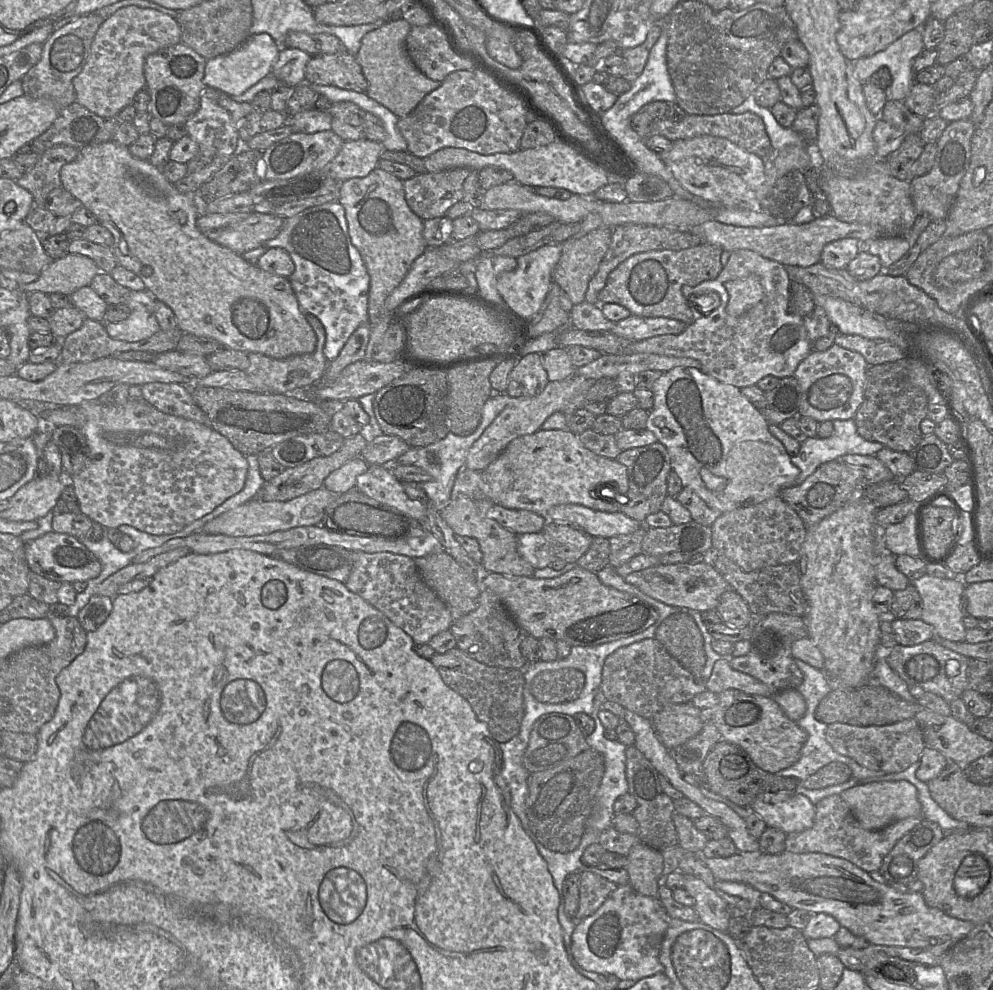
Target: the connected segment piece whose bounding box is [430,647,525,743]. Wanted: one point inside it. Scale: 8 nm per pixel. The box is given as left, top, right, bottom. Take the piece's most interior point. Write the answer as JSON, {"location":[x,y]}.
{"location":[495,694]}

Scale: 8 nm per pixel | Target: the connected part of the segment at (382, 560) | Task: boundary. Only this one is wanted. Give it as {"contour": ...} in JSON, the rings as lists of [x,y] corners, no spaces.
{"contour":[[[353,551],[352,569],[345,585],[351,592],[357,594],[387,616],[397,627],[407,633],[416,645],[428,644],[433,636],[449,630],[454,622],[445,603],[423,581],[412,557],[390,552],[365,553]]]}

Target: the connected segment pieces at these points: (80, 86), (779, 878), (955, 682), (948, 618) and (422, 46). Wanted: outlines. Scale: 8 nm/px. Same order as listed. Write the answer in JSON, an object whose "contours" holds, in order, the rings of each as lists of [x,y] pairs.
{"contours":[[[[139,6],[120,8],[104,20],[92,42],[89,58],[81,72],[73,79],[76,102],[94,114],[110,118],[115,117],[124,107],[133,103],[137,92],[146,87],[144,64],[147,57],[182,41],[181,27],[177,20],[158,10]]],[[[784,851],[780,854],[763,852],[738,852],[729,857],[704,858],[717,881],[740,882],[752,886],[761,893],[768,893],[792,909],[805,910],[811,914],[826,913],[835,918],[841,927],[864,938],[870,944],[925,949],[942,956],[950,947],[971,934],[976,926],[967,920],[951,917],[939,909],[929,907],[922,893],[902,893],[879,883],[868,872],[850,861],[823,853],[795,854]]],[[[927,640],[914,646],[897,644],[882,653],[890,667],[916,692],[931,692],[951,703],[970,687],[968,676],[970,658],[945,648],[936,640]]],[[[925,574],[911,582],[922,600],[921,620],[934,628],[936,636],[952,642],[964,642],[966,637],[961,612],[964,575],[943,579]]],[[[412,26],[406,51],[414,65],[429,79],[442,82],[450,73],[471,70],[472,62],[456,55],[435,26]]]]}

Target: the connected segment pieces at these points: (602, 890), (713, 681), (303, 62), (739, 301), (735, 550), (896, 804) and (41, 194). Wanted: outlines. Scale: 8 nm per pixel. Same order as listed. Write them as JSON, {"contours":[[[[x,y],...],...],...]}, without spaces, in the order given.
{"contours":[[[[595,872],[580,873],[579,906],[575,920],[594,914],[618,885]]],[[[724,658],[715,662],[706,687],[716,694],[736,689],[749,695],[772,696],[772,691],[767,685],[748,674],[734,670]]],[[[282,48],[273,64],[271,73],[280,85],[296,87],[305,83],[305,68],[312,56],[298,48]]],[[[748,276],[725,283],[729,294],[726,307],[732,317],[740,317],[763,298],[763,287],[757,276]]],[[[780,497],[722,513],[712,524],[712,547],[742,570],[751,572],[769,566],[796,563],[807,526]]],[[[904,780],[856,785],[843,791],[840,796],[849,805],[860,825],[867,830],[881,830],[895,821],[922,816],[917,788]]],[[[57,145],[40,154],[32,169],[23,173],[15,182],[28,190],[34,197],[36,205],[44,204],[48,194],[61,187],[60,170],[63,165],[74,161],[79,149],[70,145]]]]}

